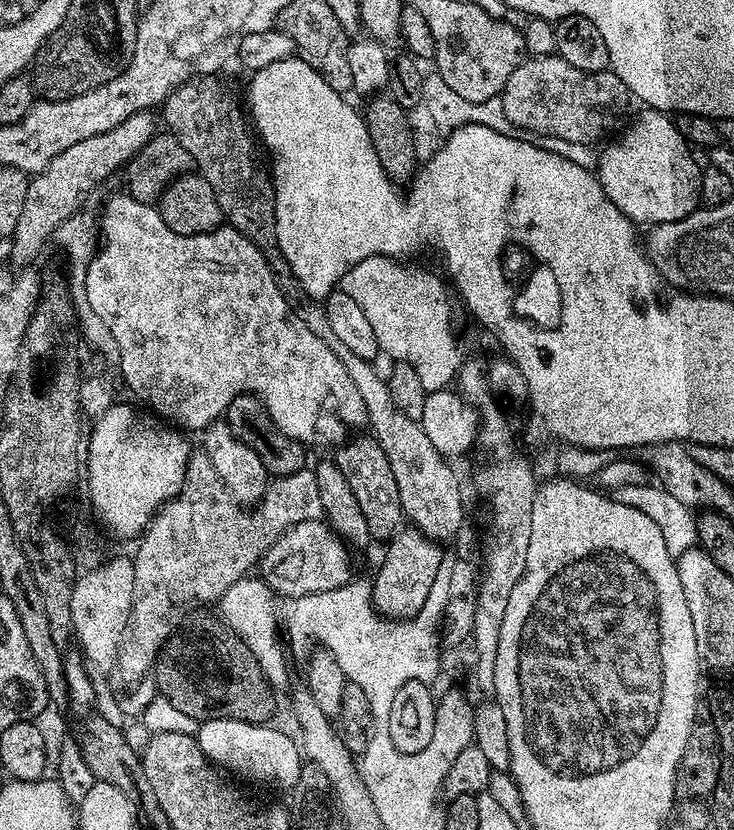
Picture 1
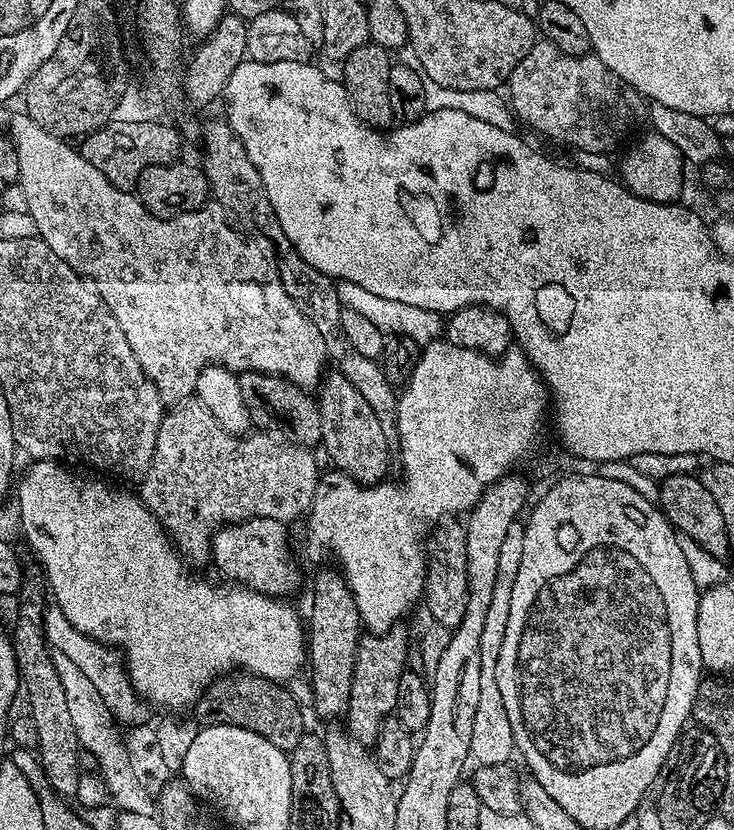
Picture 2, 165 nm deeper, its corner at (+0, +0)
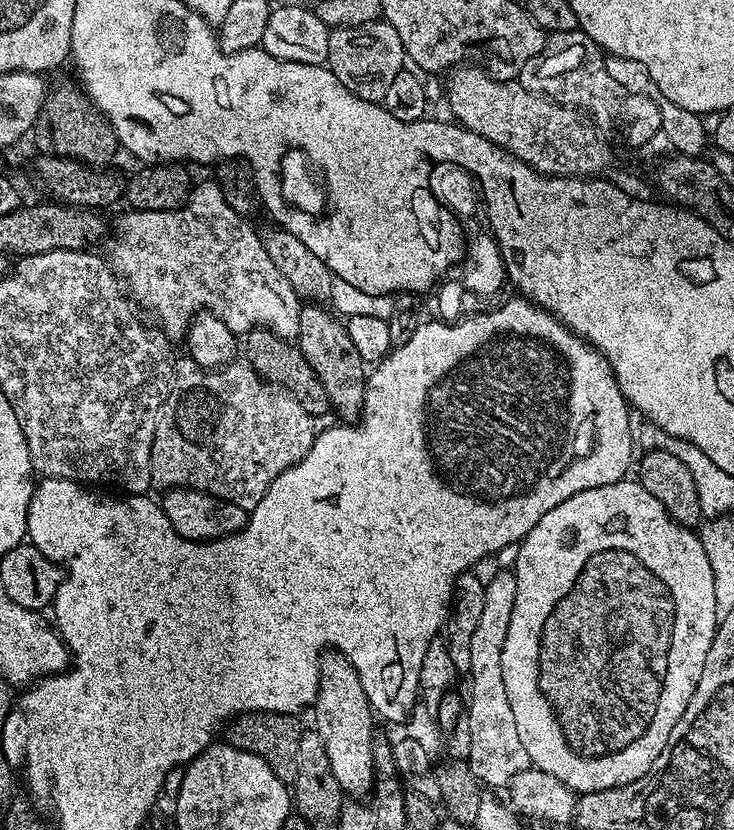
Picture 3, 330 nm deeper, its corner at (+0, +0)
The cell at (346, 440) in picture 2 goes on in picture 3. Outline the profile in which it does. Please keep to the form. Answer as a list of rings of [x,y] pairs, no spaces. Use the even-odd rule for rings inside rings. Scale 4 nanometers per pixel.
[[[308,302],[301,307],[295,343],[299,344],[306,362],[310,362],[310,370],[318,374],[318,382],[322,382],[322,390],[326,390],[331,411],[337,412],[341,421],[356,422],[364,410],[366,365],[362,354],[358,354],[354,347],[347,327],[325,308],[316,302]]]

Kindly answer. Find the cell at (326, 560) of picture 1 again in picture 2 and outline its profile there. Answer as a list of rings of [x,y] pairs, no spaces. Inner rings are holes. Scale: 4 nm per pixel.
[[[253,518],[244,520],[240,524],[226,524],[212,535],[211,563],[216,563],[216,568],[224,576],[229,576],[229,581],[245,588],[253,588],[264,596],[277,598],[287,597],[287,592],[292,592],[300,584],[300,576],[296,573],[296,560],[292,557],[292,544],[288,541],[288,532],[285,521],[274,518]]]

